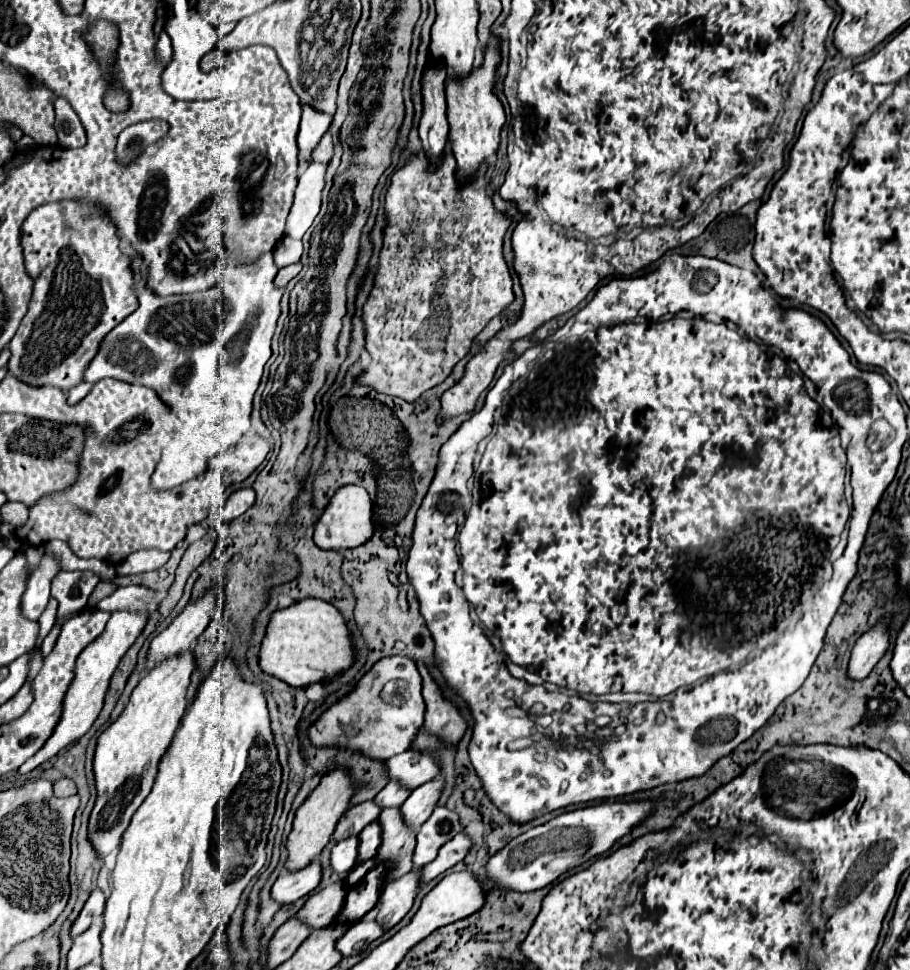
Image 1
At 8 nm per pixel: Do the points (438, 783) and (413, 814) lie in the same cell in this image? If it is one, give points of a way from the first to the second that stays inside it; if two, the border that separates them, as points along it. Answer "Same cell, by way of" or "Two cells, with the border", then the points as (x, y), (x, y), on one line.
Same cell, by way of (428, 798)

